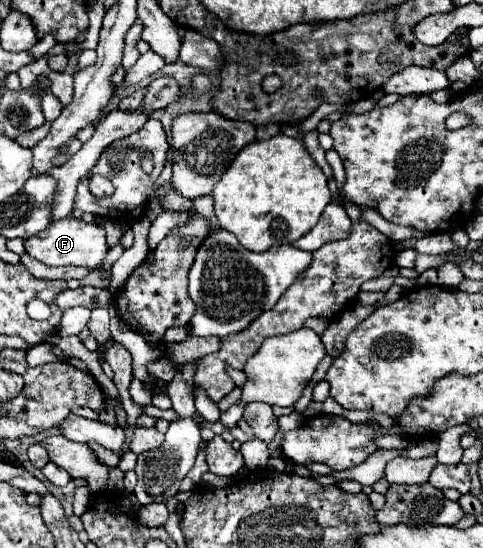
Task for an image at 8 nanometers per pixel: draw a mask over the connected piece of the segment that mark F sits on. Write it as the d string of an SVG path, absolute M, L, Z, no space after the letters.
M66 217L54 221L46 231L40 231L38 235L24 241L26 253L36 257L48 267L60 267L60 265L76 265L76 267L88 267L88 269L100 269L108 245L106 245L106 231L100 225L90 225L76 217Z

